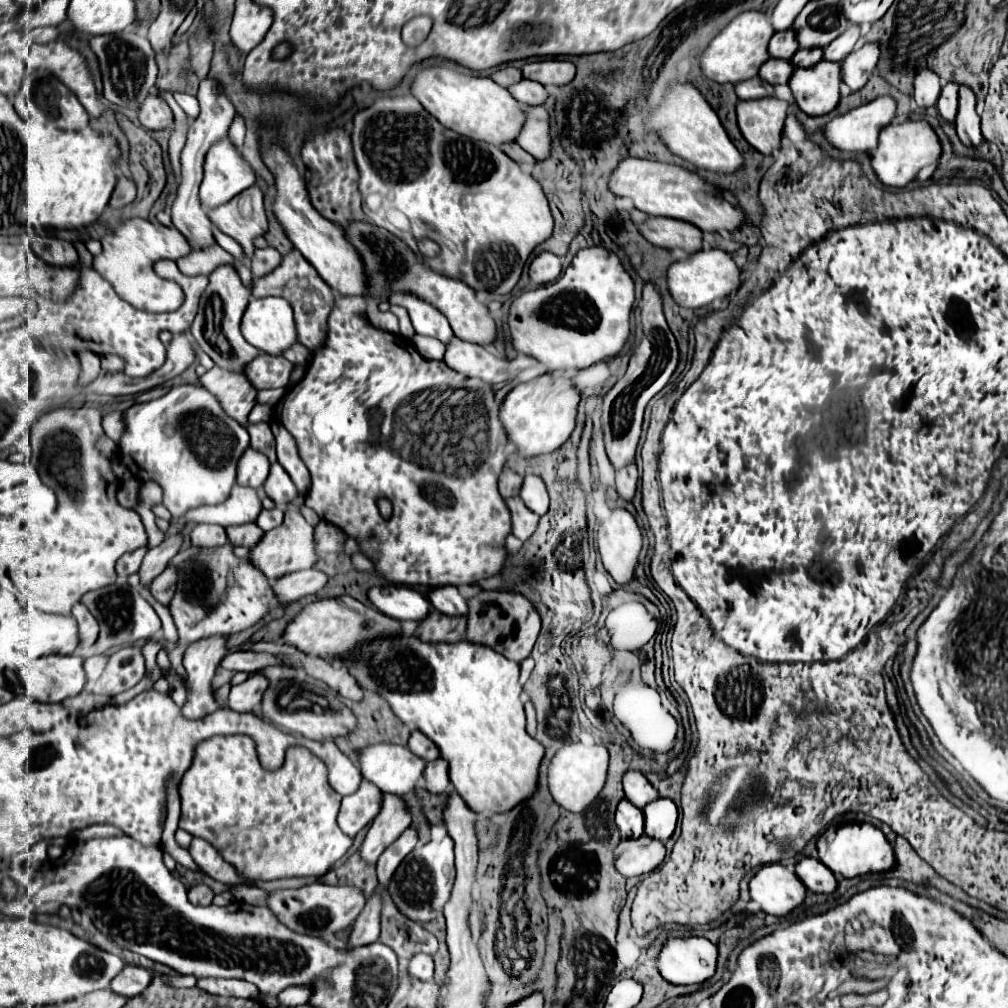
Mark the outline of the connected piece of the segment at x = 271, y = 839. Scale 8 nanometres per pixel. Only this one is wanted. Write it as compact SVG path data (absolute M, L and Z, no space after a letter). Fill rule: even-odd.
M217 735L195 749L195 759L179 783L181 819L179 827L209 841L225 861L229 861L239 875L251 879L285 879L285 877L323 877L353 845L337 825L337 811L341 795L327 783L327 769L323 761L303 747L289 747L281 769L263 769L257 757L255 741L247 735Z

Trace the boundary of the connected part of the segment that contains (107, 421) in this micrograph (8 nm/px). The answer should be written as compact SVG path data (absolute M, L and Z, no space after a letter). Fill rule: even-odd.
M119 412L120 414L114 415L114 413L109 413L105 415L102 419L102 427L104 433L117 443L119 439L121 439L121 435L125 430L125 423L123 421L123 412Z

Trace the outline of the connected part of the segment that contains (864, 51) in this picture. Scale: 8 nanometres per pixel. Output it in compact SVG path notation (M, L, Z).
M865 43L865 45L857 47L853 53L849 53L841 61L841 81L851 91L859 91L867 83L871 71L875 69L877 59L879 59L877 43Z

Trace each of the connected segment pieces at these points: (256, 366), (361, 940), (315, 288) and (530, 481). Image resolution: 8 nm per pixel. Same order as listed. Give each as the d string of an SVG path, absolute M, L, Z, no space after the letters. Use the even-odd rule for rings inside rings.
M261 355L245 367L247 379L259 391L285 387L289 383L289 373L291 373L291 383L297 383L303 377L303 371L305 367L293 365L287 359L277 359L273 355ZM291 367L293 367L293 373L291 373Z
M371 897L353 923L347 949L375 943L379 939L379 917L381 917L381 901L379 897Z
M293 249L289 255L285 255L281 265L277 269L273 269L269 275L255 277L249 291L253 297L277 295L277 297L287 299L295 311L297 341L301 345L307 345L307 349L311 349L311 351L323 345L323 341L327 337L327 315L333 307L333 289L329 289L329 285L325 281L319 281L319 273L315 271L315 267L309 261L303 263L303 255L297 249Z
M527 475L523 479L519 495L523 497L523 503L527 505L527 509L533 509L533 513L537 513L539 517L547 513L549 497L547 497L547 489L545 489L545 483L541 477Z

